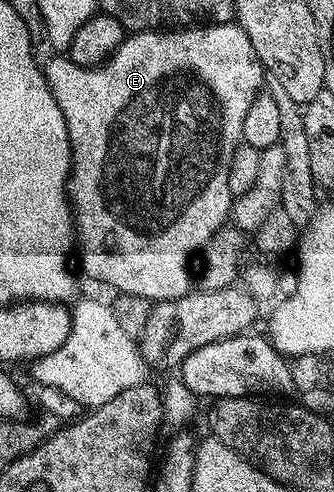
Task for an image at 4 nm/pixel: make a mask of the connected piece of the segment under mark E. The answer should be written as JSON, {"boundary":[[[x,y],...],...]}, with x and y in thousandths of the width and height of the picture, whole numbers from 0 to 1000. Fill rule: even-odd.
{"boundary":[[[704,47],[644,49],[632,57],[617,53],[578,53],[548,61],[458,61],[452,65],[419,65],[386,71],[359,89],[359,98],[341,112],[293,138],[249,138],[225,130],[201,112],[168,110],[153,122],[126,132],[132,140],[132,157],[150,175],[150,191],[162,191],[162,207],[174,207],[174,215],[186,224],[186,240],[198,248],[198,264],[210,272],[210,297],[216,299],[216,362],[210,368],[210,413],[222,433],[222,461],[228,467],[228,484],[234,490],[234,537],[251,543],[251,553],[275,569],[290,569],[299,577],[326,577],[335,585],[350,585],[347,593],[374,602],[410,602],[413,606],[437,606],[458,614],[485,610],[530,610],[563,600],[581,577],[581,553],[563,547],[563,535],[575,528],[584,512],[608,514],[653,474],[686,453],[701,400],[689,386],[689,333],[701,329],[701,305],[728,287],[725,248],[737,248],[737,232],[749,232],[749,215],[766,205],[769,195],[781,193],[784,181],[793,177],[793,142],[778,132],[778,120],[760,110],[760,93],[749,93],[749,77],[737,77],[737,69]],[[587,122],[614,122],[623,130],[659,130],[659,187],[647,179],[623,179],[608,187],[605,181],[587,179]]]}

